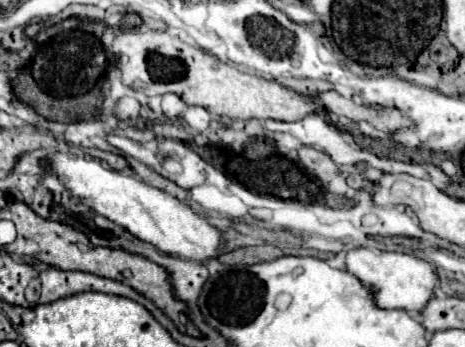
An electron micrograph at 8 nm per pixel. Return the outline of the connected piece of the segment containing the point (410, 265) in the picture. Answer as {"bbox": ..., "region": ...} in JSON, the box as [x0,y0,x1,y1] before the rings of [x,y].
{"bbox":[347,248,439,314],"region":[[[369,248],[347,252],[347,272],[355,274],[363,284],[373,286],[377,290],[375,300],[379,308],[387,308],[387,310],[397,308],[411,314],[419,314],[429,304],[439,284],[439,276],[429,262],[411,254],[379,252],[379,250],[369,250]]]}

